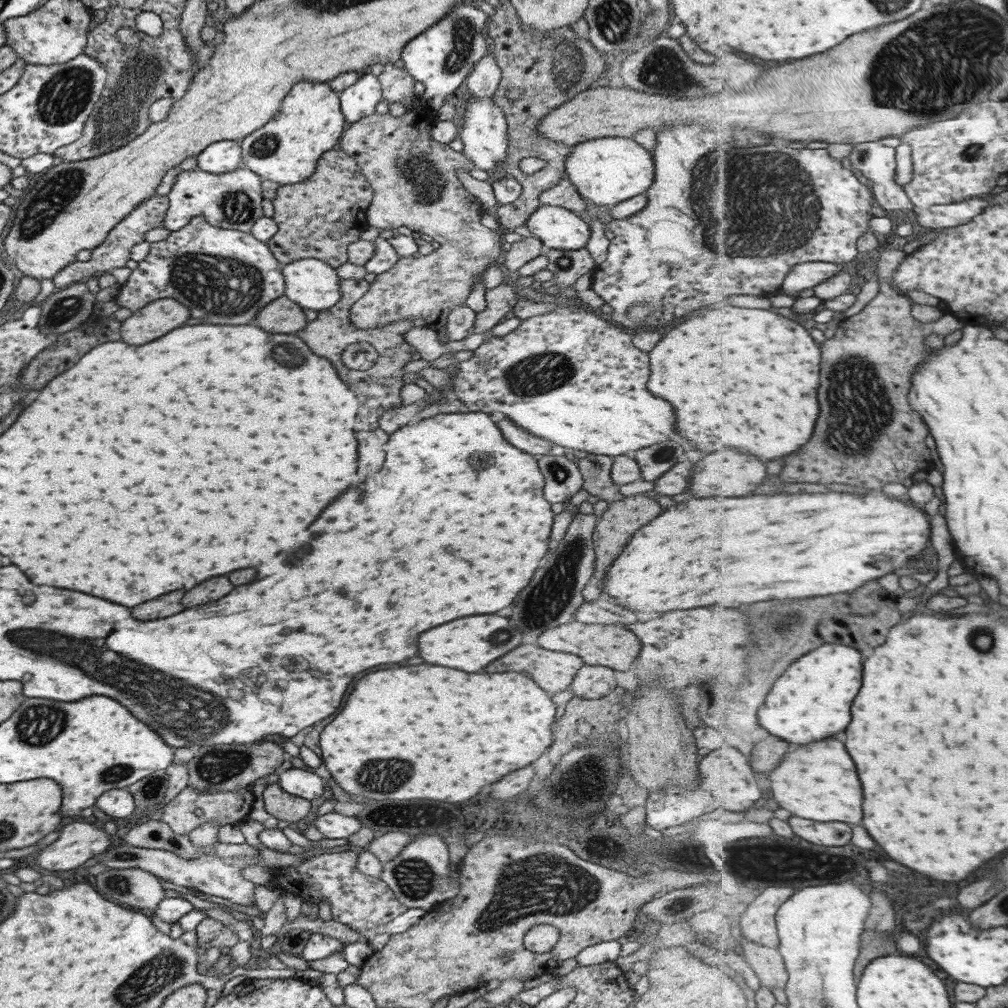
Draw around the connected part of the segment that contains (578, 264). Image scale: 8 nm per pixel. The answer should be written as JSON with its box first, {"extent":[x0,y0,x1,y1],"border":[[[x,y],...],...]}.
{"extent":[543,247,595,288],"border":[[[585,247],[579,250],[543,248],[543,254],[547,259],[545,270],[551,274],[557,288],[571,286],[580,276],[592,272],[595,267]]]}

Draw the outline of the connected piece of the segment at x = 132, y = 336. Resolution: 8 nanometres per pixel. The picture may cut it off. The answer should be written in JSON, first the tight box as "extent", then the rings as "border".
{"extent":[121,300,189,346],"border":[[[155,300],[151,304],[146,304],[140,309],[136,309],[127,320],[121,321],[121,340],[125,344],[133,344],[139,346],[141,342],[151,342],[153,338],[159,338],[161,334],[167,334],[169,330],[183,326],[183,322],[189,318],[189,310],[185,306],[181,306],[175,300]]]}

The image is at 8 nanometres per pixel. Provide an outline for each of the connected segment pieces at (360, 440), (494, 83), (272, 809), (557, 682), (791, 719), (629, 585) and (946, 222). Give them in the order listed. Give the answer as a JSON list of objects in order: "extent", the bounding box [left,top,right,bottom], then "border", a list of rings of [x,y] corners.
[{"extent":[357,427,387,482],"border":[[[377,427],[369,432],[357,432],[357,482],[363,482],[369,474],[375,474],[383,464],[383,452],[379,448],[387,442],[387,434]]]},{"extent":[463,53,500,98],"border":[[[485,53],[463,83],[469,94],[479,98],[490,98],[496,91],[499,81],[500,69],[495,64],[494,56],[492,53]]]},{"extent":[262,783,311,823],"border":[[[277,783],[264,786],[262,800],[267,814],[286,823],[298,822],[311,810],[310,800],[285,792]]]},{"extent":[485,646,584,692],"border":[[[517,646],[493,660],[485,672],[521,672],[547,692],[563,692],[584,662],[574,654],[559,654],[537,646]]]},{"extent":[761,643,863,744],"border":[[[827,643],[795,662],[769,694],[769,702],[761,706],[761,726],[773,736],[793,744],[811,744],[835,736],[851,724],[851,706],[863,688],[863,656],[859,649],[843,644]]]},{"extent":[601,494,931,612],"border":[[[777,494],[777,496],[747,496],[747,498],[701,498],[701,500],[687,500],[681,504],[675,504],[661,512],[657,518],[641,526],[629,542],[614,558],[613,564],[604,572],[601,581],[601,595],[613,596],[615,604],[627,608],[627,610],[639,610],[639,612],[669,612],[669,610],[687,610],[687,608],[699,608],[709,604],[719,606],[731,606],[737,608],[741,604],[753,604],[763,600],[775,600],[775,598],[809,598],[809,596],[828,597],[831,594],[851,592],[863,586],[869,580],[877,580],[881,576],[893,574],[895,570],[905,566],[913,556],[921,554],[931,538],[931,522],[929,516],[921,510],[911,506],[905,500],[893,500],[885,494]]]},{"extent":[915,198,993,230],"border":[[[973,198],[961,204],[951,204],[951,206],[933,206],[931,210],[915,210],[917,212],[917,224],[921,226],[919,230],[927,228],[953,228],[971,222],[975,216],[983,212],[991,204],[993,198],[983,200],[983,198]]]}]

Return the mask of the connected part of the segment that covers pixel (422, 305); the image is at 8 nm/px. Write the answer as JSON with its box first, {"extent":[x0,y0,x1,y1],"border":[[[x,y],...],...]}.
{"extent":[336,101,502,342],"border":[[[419,101],[400,117],[387,114],[370,114],[357,122],[347,124],[341,132],[336,147],[348,154],[357,163],[360,173],[372,190],[372,199],[364,212],[368,226],[379,229],[393,229],[406,226],[418,233],[433,236],[441,246],[418,258],[398,257],[393,267],[375,276],[368,284],[368,290],[349,309],[348,319],[353,327],[361,330],[381,329],[394,320],[424,318],[424,328],[435,331],[438,342],[446,342],[445,318],[455,306],[464,304],[471,293],[471,286],[480,280],[487,265],[491,265],[501,252],[502,237],[496,231],[480,223],[479,203],[461,185],[455,175],[455,168],[469,172],[473,166],[460,152],[453,151],[447,144],[431,139],[428,127],[436,119],[436,111]]]}

